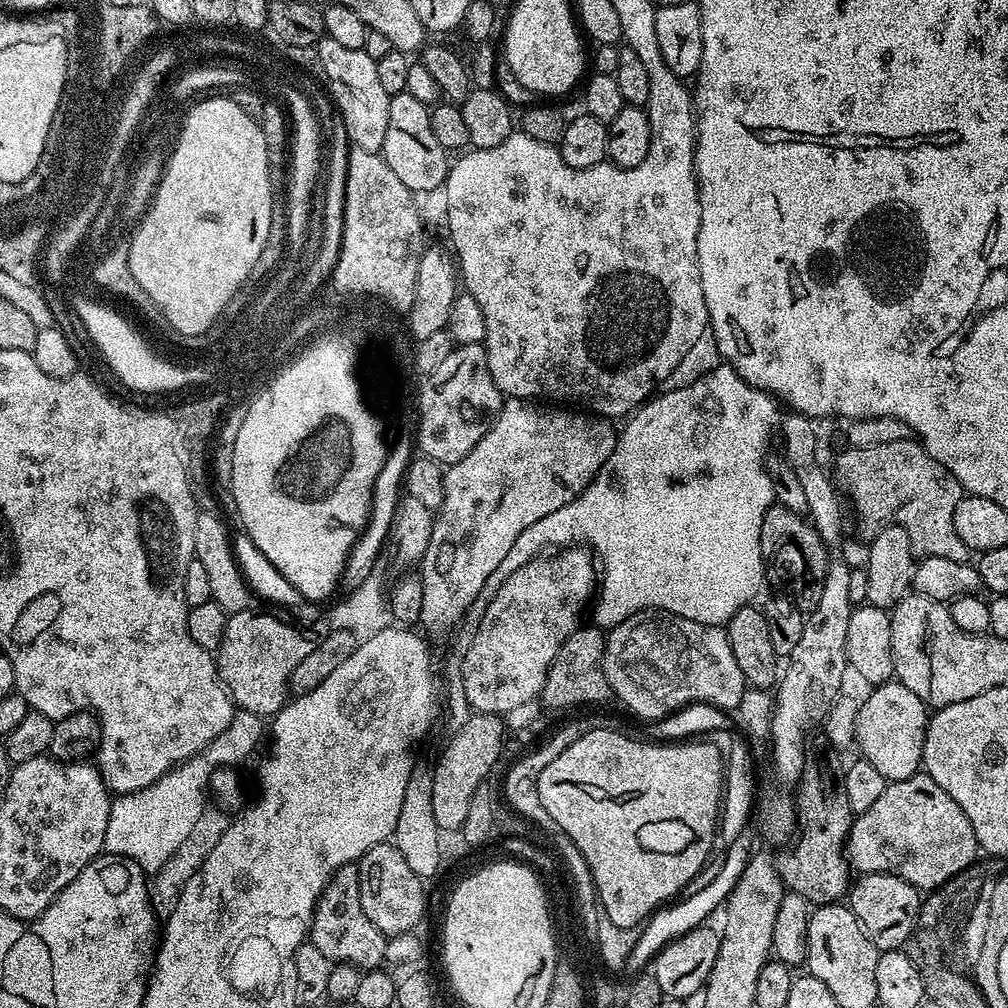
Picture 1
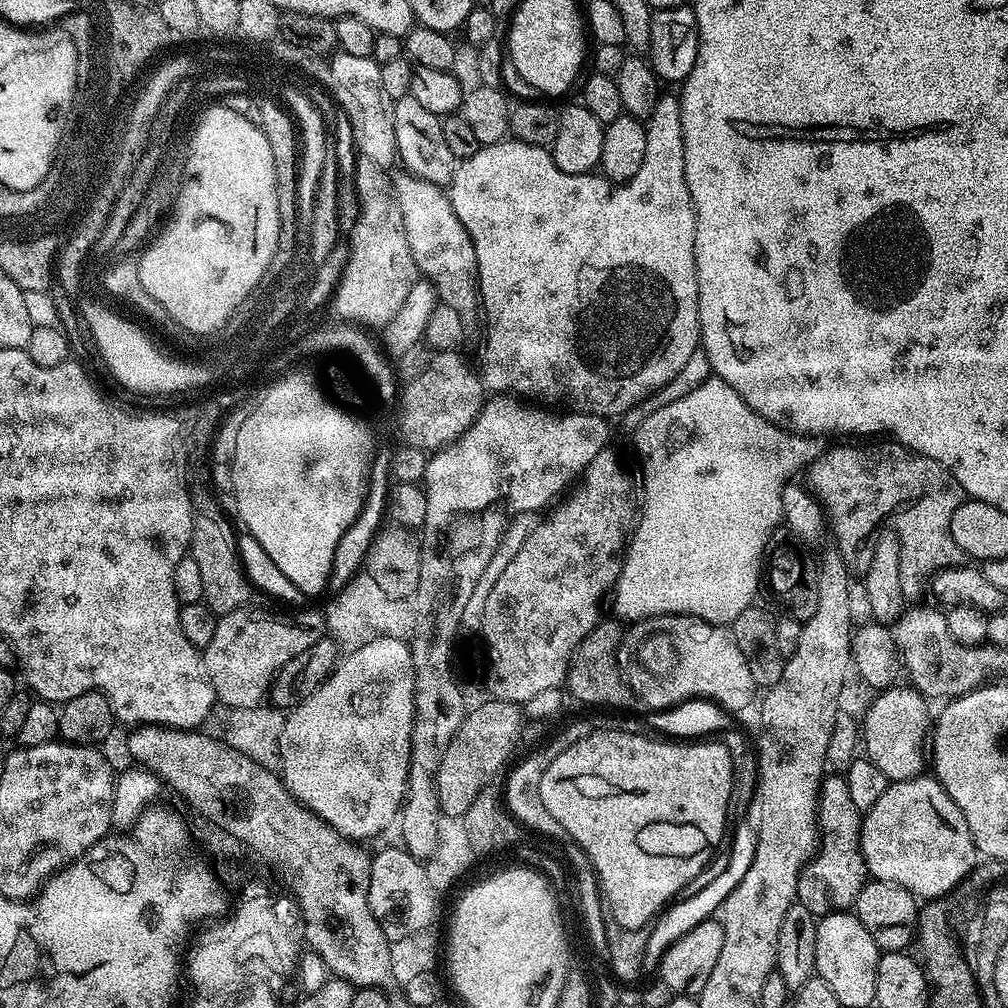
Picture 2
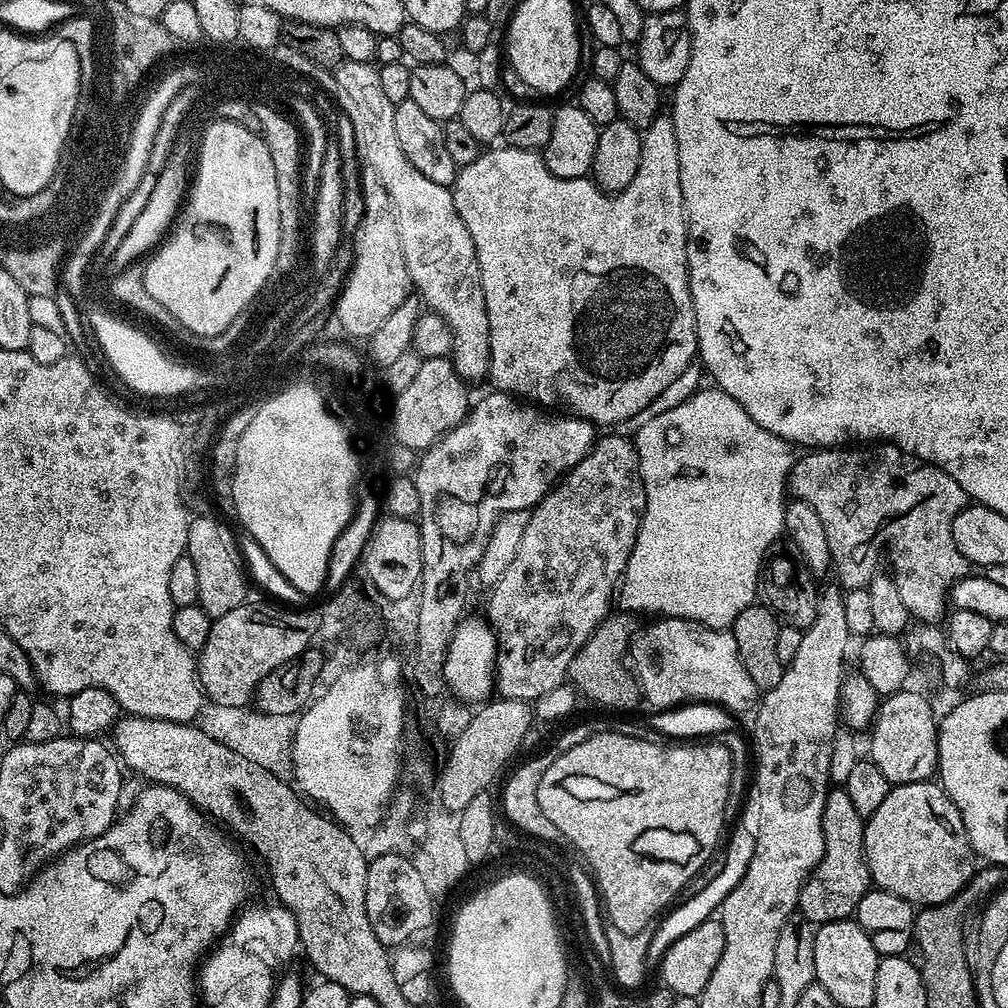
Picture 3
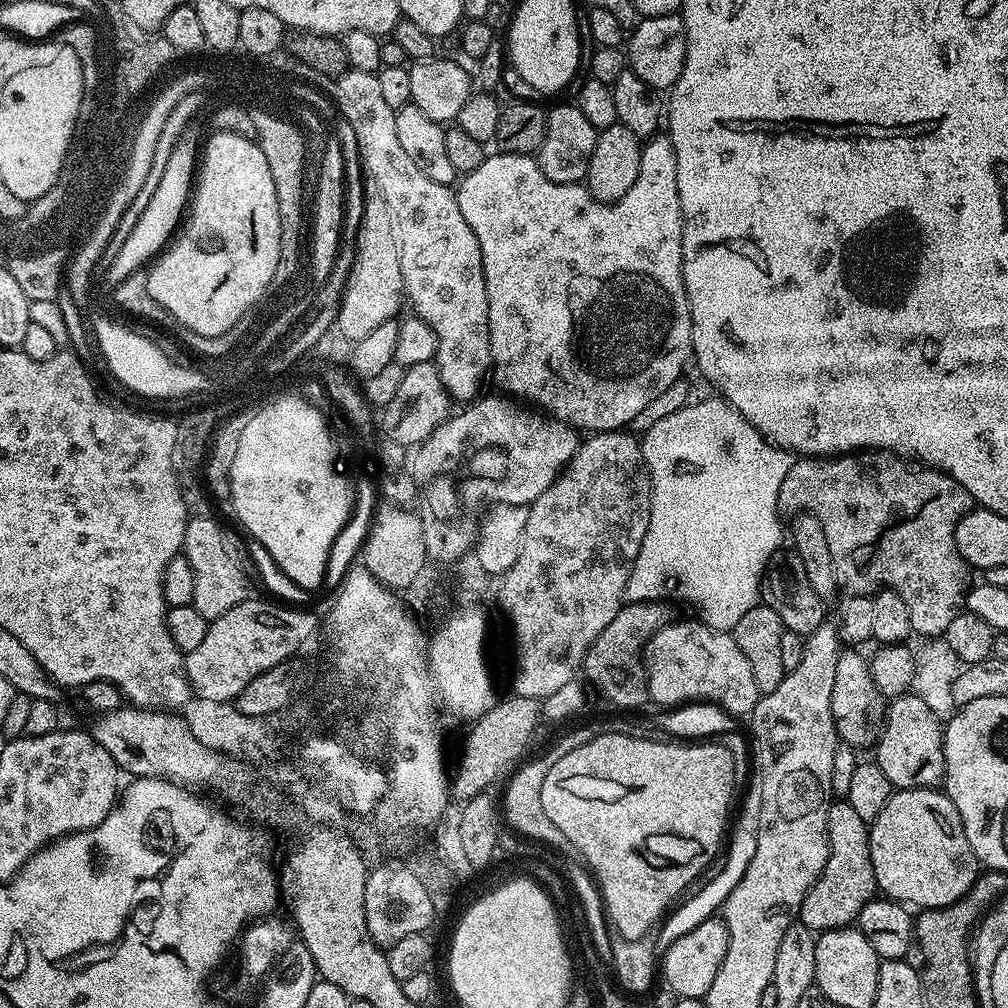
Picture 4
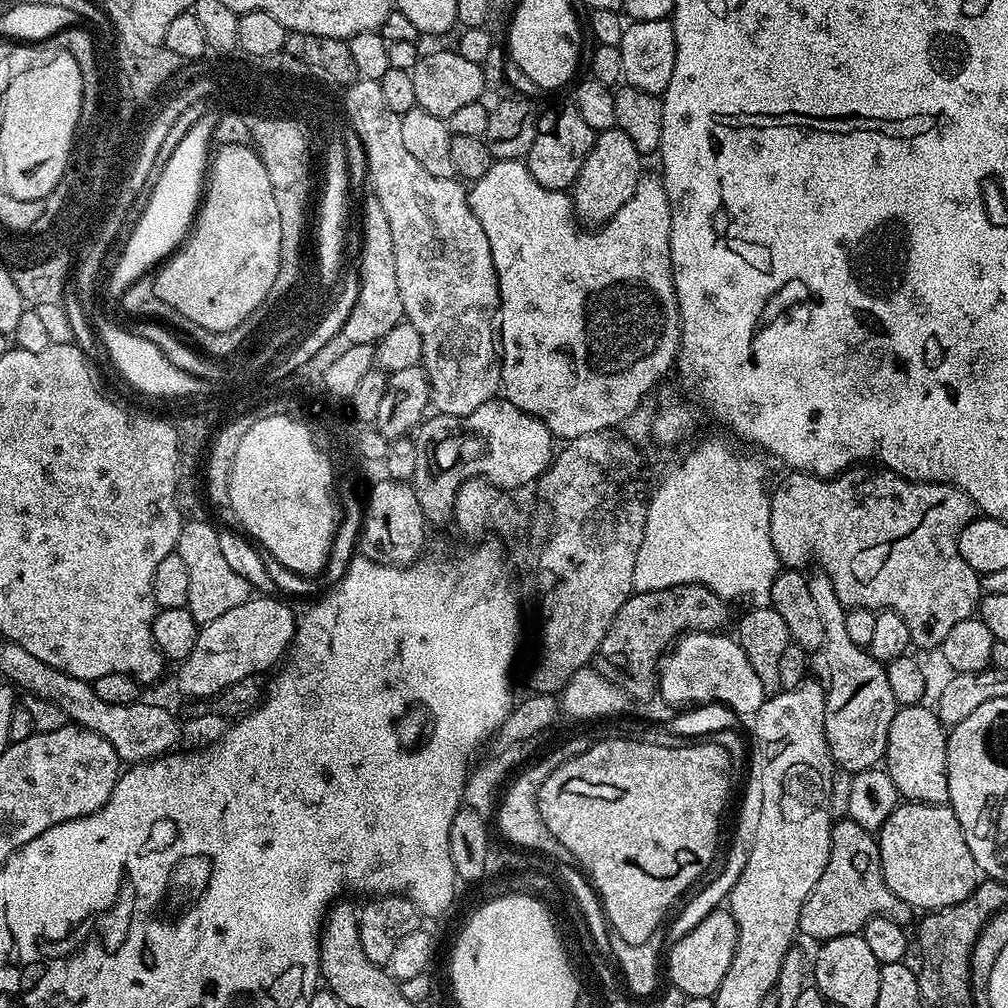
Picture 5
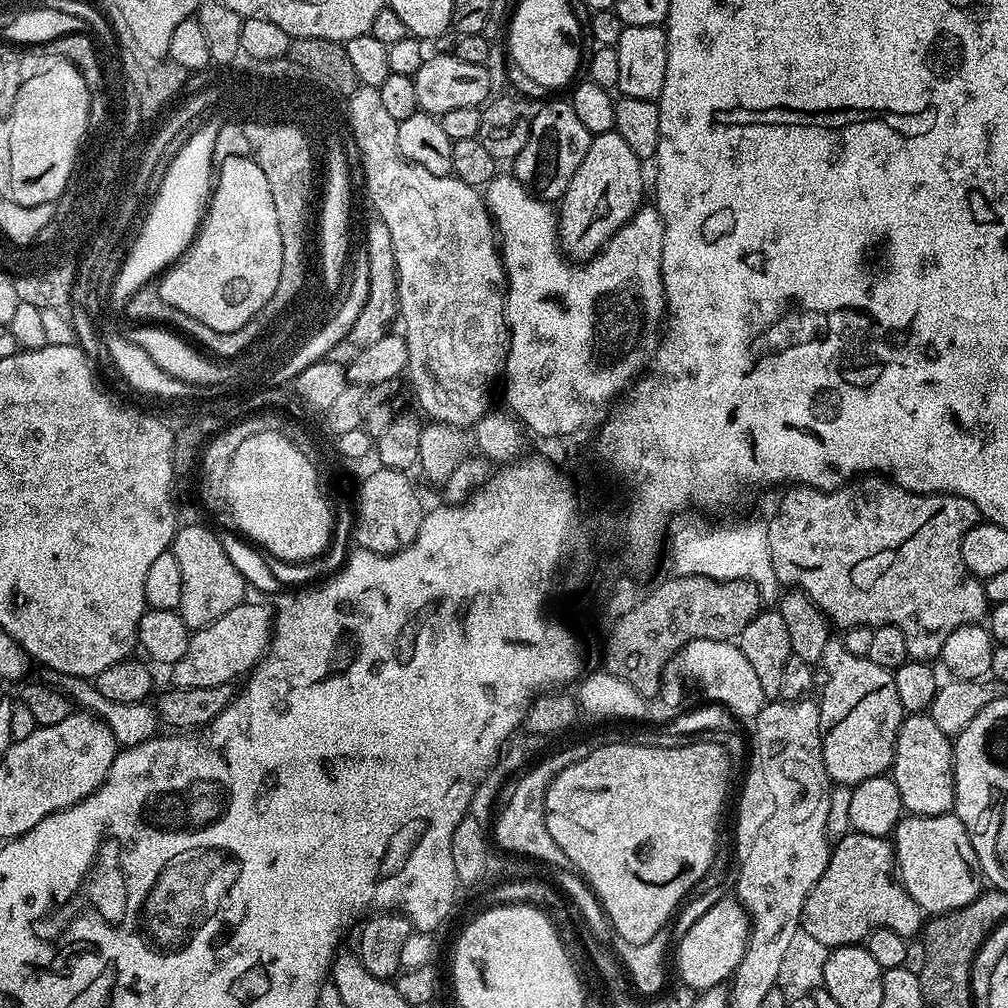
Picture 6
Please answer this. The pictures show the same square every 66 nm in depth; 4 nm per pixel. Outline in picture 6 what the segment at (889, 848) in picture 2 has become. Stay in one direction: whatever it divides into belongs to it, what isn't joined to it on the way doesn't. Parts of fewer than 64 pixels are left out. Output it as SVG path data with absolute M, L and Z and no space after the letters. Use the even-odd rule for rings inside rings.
M955 814L905 815L896 824L894 847L898 880L924 914L953 912L980 895L982 873L978 854L974 854L966 826Z

